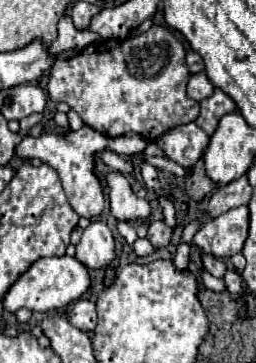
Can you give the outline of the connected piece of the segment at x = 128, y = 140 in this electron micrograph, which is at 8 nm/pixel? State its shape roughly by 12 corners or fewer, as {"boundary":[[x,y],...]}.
{"boundary":[[141,135],[109,139],[109,149],[121,157],[143,151],[149,141]]}

